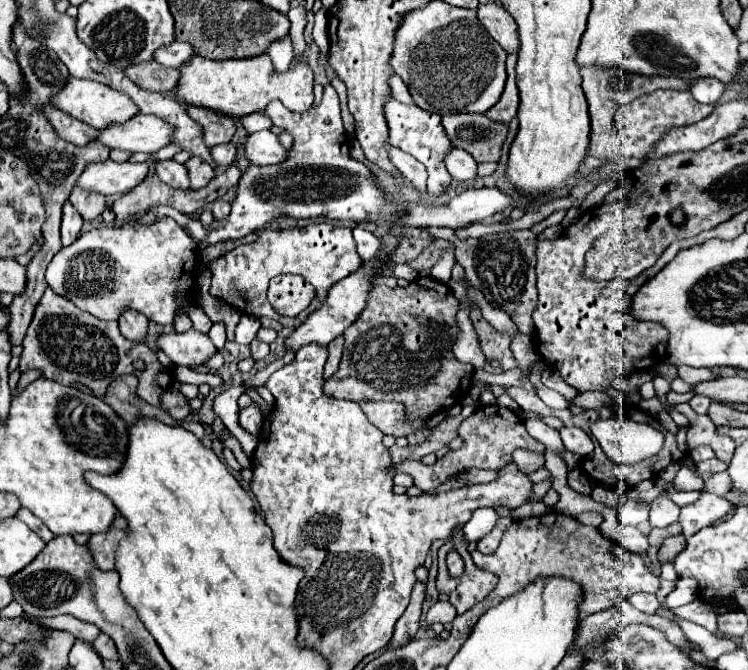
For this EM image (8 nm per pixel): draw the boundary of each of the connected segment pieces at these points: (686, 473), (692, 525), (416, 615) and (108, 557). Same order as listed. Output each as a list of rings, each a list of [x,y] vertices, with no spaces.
[[[686,457],[682,461],[682,469],[678,471],[676,479],[674,479],[674,485],[676,485],[676,491],[698,491],[700,485],[702,485],[702,479],[698,479],[690,469],[688,469],[688,463],[690,463],[690,457]]]
[[[702,493],[698,501],[682,507],[678,523],[682,525],[682,534],[690,538],[690,535],[698,533],[702,527],[708,527],[718,519],[728,517],[730,511],[732,511],[732,503],[728,499],[712,493]]]
[[[418,581],[414,585],[410,603],[406,607],[406,611],[402,613],[402,617],[398,619],[396,627],[394,627],[394,637],[390,641],[390,649],[400,647],[406,643],[406,639],[412,639],[418,631],[418,621],[420,621],[420,611],[422,611],[422,603],[424,603],[424,595],[426,595],[426,583]]]
[[[118,515],[106,533],[98,533],[98,535],[90,537],[88,549],[92,551],[94,561],[102,571],[114,569],[114,555],[116,555],[118,543],[126,535],[126,527],[128,527],[126,519],[122,515]]]

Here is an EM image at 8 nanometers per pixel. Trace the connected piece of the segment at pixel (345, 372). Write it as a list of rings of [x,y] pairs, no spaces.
[[[418,277],[408,287],[390,289],[386,285],[376,285],[370,293],[368,305],[358,317],[356,325],[344,331],[344,355],[338,371],[324,383],[326,395],[350,401],[398,401],[408,407],[410,417],[426,417],[450,409],[454,403],[464,401],[472,389],[474,367],[460,363],[452,353],[452,343],[456,335],[456,311],[458,299],[448,289],[448,285],[432,279]]]

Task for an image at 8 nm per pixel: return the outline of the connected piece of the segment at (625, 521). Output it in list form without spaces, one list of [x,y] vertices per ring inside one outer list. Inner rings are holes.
[[[626,499],[626,501],[618,507],[618,523],[620,523],[622,527],[640,525],[640,523],[648,521],[648,513],[650,513],[650,505],[648,505],[646,501]]]

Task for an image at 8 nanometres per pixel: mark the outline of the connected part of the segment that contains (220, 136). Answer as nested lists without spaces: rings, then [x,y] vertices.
[[[188,107],[188,115],[202,125],[204,143],[208,147],[214,147],[218,143],[228,143],[236,131],[236,119],[230,119],[228,115],[218,115],[218,111],[210,111],[204,107]]]

